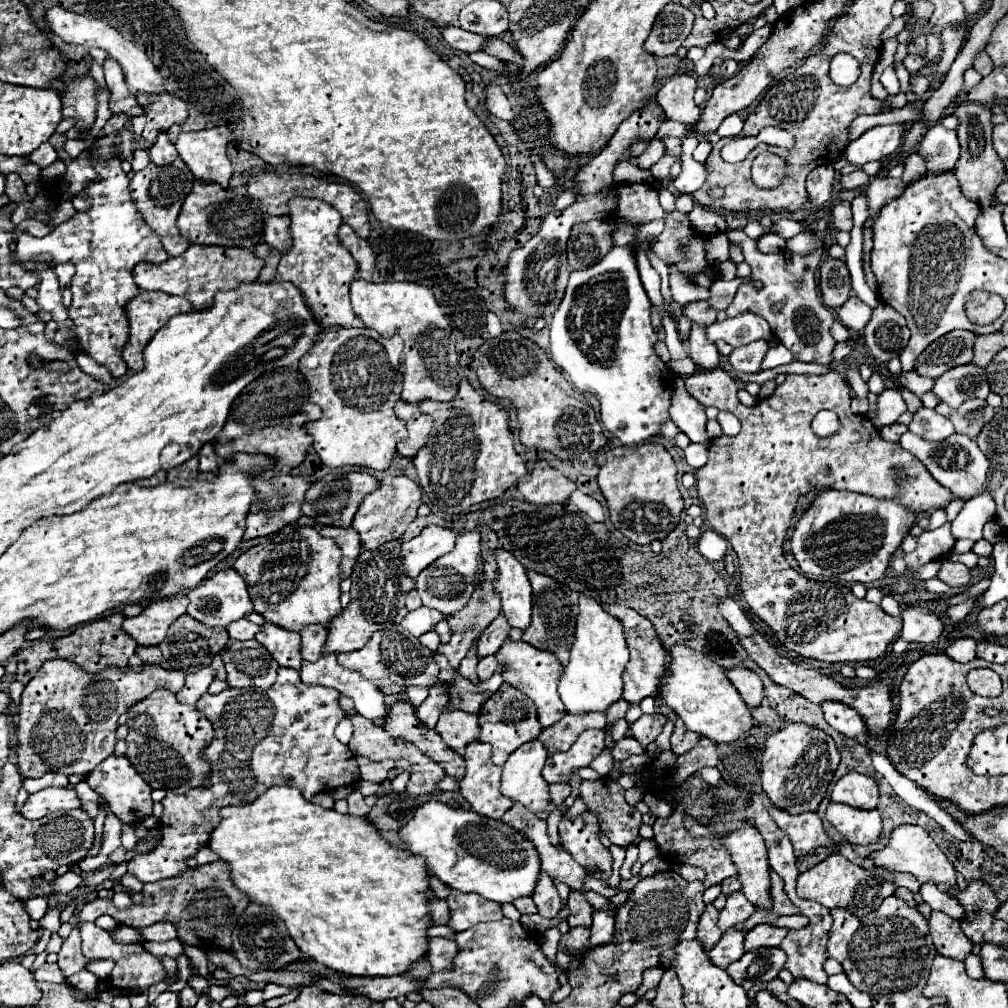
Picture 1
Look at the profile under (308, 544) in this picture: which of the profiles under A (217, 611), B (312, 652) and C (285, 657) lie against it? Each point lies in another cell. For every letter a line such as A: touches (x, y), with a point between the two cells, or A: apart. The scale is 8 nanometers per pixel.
A: touches (245, 584)
B: touches (314, 623)
C: touches (282, 626)

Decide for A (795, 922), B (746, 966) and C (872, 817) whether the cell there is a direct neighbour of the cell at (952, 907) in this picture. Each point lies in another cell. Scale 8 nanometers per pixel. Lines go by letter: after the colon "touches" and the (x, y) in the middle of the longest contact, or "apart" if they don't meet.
A: apart
B: apart
C: apart

